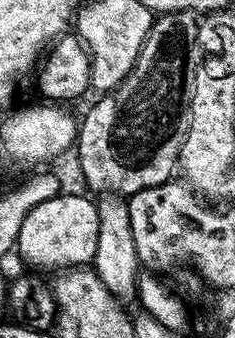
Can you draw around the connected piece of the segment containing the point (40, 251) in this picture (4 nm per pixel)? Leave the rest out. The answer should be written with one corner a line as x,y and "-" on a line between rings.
59,194
28,210
28,218
24,218
24,226
20,226
17,254
34,268
65,270
89,265
96,254
96,242
100,239
100,218
97,203
86,196

